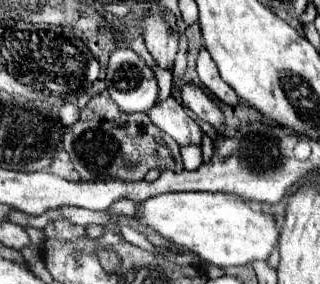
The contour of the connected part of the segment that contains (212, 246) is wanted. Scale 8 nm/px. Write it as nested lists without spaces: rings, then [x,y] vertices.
[[[225,192],[159,194],[139,206],[137,216],[141,224],[155,228],[165,240],[199,254],[203,262],[223,268],[267,260],[279,238],[273,216],[253,210],[249,200]]]

